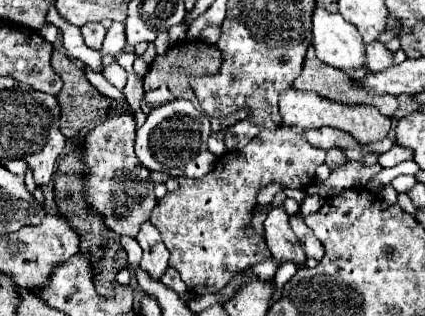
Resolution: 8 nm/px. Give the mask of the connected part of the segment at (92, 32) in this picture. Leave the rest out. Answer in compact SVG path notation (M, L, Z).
M89 23L89 25L83 25L81 27L81 33L83 33L83 39L85 39L85 45L91 47L91 49L99 49L103 45L103 39L105 39L105 27L101 23Z

